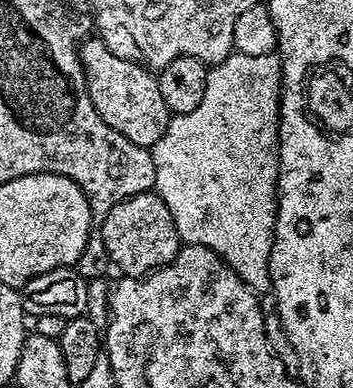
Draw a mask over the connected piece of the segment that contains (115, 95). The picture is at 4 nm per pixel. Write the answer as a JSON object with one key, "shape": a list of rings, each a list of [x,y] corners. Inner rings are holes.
{"shape":[[[84,39],[78,50],[89,98],[93,98],[97,114],[117,134],[129,138],[129,142],[148,150],[154,148],[165,127],[165,109],[156,73],[142,63],[134,64],[110,52],[105,41],[91,39]]]}

